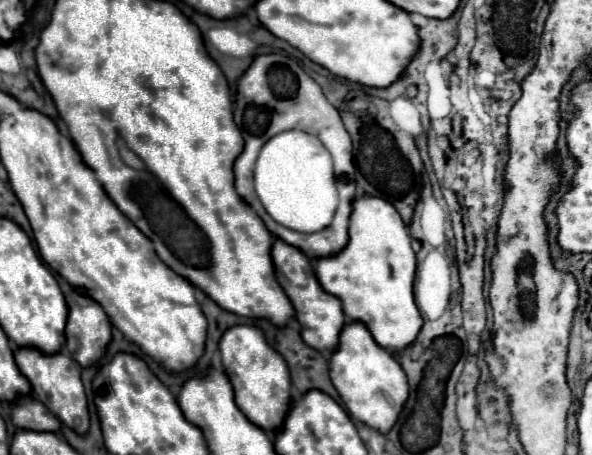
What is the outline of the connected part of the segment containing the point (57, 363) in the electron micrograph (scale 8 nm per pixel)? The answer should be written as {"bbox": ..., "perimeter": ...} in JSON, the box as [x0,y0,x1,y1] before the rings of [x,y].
{"bbox":[16,348,90,434],"perimeter":[[[18,348],[16,354],[16,364],[20,372],[28,378],[32,384],[32,392],[36,400],[46,404],[46,408],[56,414],[68,428],[72,428],[76,434],[86,434],[90,428],[90,412],[88,412],[88,398],[80,380],[80,366],[74,362],[72,356],[66,354],[54,354],[46,356],[36,348]]]}

